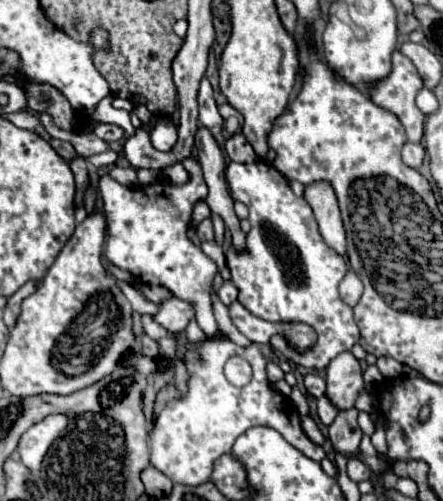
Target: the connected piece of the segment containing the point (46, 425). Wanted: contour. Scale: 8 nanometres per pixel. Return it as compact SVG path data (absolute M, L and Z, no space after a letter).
M50 414L42 422L28 428L18 444L18 452L22 456L24 466L28 466L32 472L40 470L40 462L44 454L48 452L50 444L66 430L68 416L66 414Z

